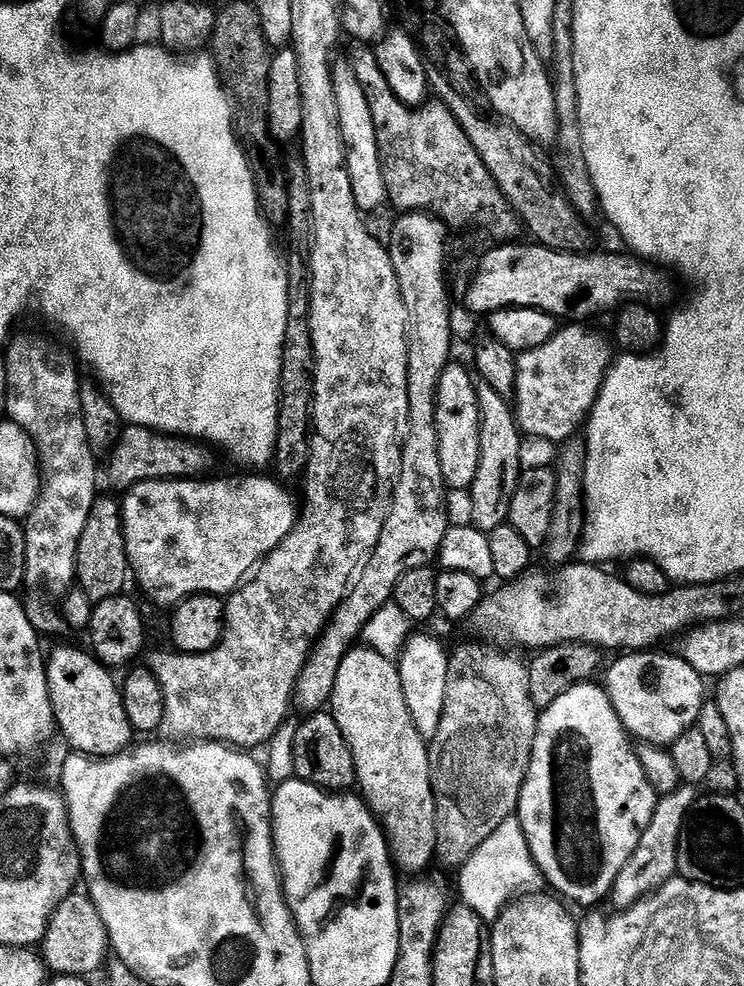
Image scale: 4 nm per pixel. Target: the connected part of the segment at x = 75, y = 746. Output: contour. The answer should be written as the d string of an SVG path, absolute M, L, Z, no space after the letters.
M56 648L49 660L47 657L52 714L59 735L64 735L73 753L87 758L117 756L133 743L134 731L124 712L121 689L112 681L112 674L95 657L85 652L80 648Z

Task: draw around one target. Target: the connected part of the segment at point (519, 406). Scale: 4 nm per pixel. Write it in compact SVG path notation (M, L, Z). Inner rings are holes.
M576 322L567 326L561 327L550 342L515 357L514 415L525 437L553 442L570 439L576 427L587 421L600 397L600 388L610 367L608 348L603 338L595 336L588 326Z

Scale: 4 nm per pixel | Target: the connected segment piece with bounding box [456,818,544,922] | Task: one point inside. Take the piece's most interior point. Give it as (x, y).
(502, 869)

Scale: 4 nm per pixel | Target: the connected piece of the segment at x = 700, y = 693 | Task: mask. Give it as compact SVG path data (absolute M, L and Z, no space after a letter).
M624 654L621 660L616 660L608 668L608 673L602 679L602 687L608 693L608 700L616 710L620 725L629 737L637 736L648 744L675 744L683 732L688 731L699 721L700 713L704 709L705 681L685 663L682 658L674 656L652 656L656 654Z

